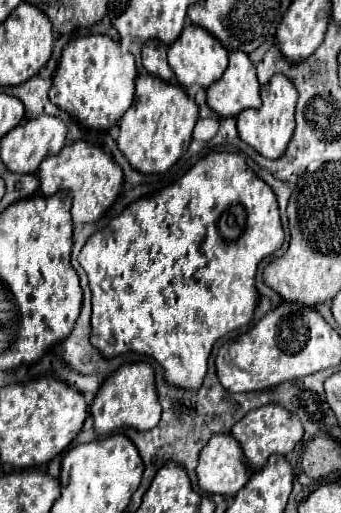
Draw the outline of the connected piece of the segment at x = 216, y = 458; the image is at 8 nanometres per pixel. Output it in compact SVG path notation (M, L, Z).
M213 435L201 449L197 477L203 491L233 497L251 477L239 441L233 435Z

